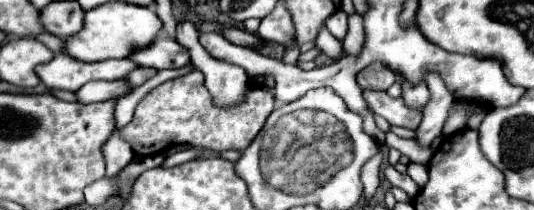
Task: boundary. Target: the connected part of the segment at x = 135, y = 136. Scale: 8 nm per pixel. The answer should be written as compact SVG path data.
M192 71L181 78L166 81L152 89L138 103L134 119L126 127L118 129L118 133L140 157L162 153L164 149L180 143L212 149L216 153L228 149L244 151L264 127L268 115L276 109L274 95L270 95L270 89L260 85L252 85L248 89L246 101L234 109L218 109L210 97L212 95L204 87L204 75L200 71Z

